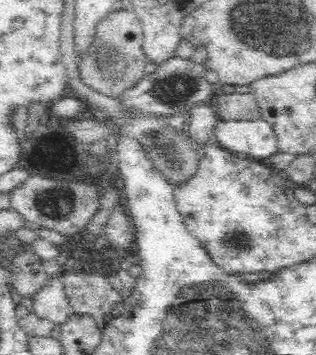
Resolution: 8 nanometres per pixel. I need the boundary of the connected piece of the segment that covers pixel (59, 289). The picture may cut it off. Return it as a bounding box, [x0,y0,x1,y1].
[33,277,73,325]

